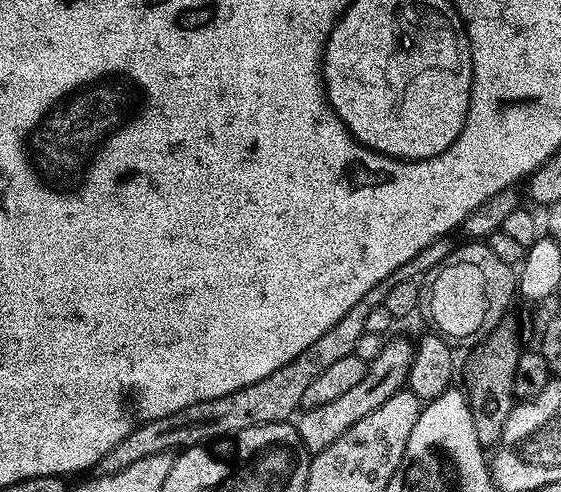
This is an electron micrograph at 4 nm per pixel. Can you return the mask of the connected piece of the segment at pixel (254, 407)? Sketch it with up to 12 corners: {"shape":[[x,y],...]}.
{"shape":[[446,236],[379,280],[343,320],[271,376],[151,420],[96,473],[289,422],[307,387],[354,354],[395,284],[436,270]]}

